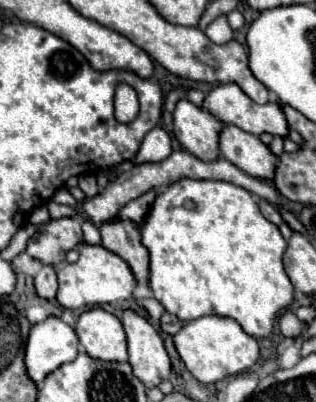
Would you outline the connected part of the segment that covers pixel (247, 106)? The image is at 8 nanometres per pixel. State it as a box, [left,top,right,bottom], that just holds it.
[203,84,289,138]

